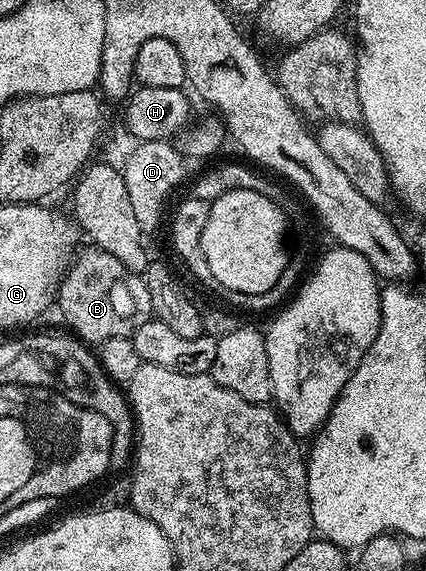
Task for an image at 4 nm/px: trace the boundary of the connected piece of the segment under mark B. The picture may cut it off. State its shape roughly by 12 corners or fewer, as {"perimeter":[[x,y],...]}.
{"perimeter":[[80,249],[59,285],[84,343],[130,338],[152,313],[117,256]]}

